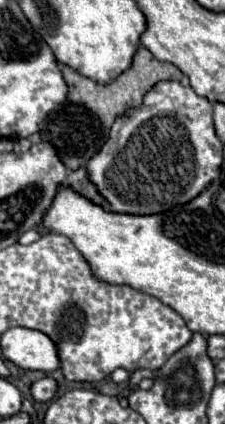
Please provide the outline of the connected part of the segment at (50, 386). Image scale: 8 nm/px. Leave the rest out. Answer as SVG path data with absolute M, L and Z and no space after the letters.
M43 377L31 385L31 395L35 401L51 401L57 393L57 381L53 377Z

